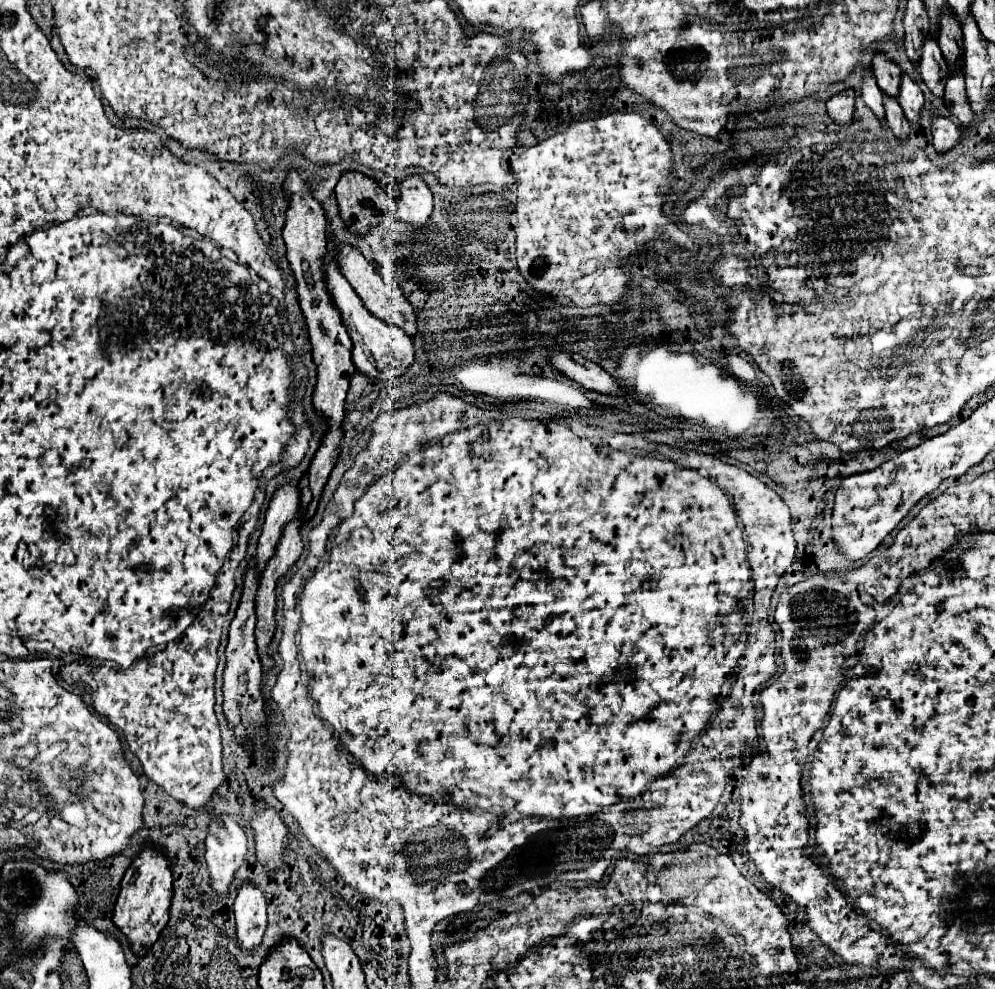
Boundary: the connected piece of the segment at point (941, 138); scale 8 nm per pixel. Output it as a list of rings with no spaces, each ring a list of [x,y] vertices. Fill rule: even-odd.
[[[934,113],[930,127],[932,127],[932,137],[934,137],[936,151],[948,151],[960,139],[960,133],[958,133],[956,123],[950,121],[948,117],[942,117],[942,115],[936,115]]]

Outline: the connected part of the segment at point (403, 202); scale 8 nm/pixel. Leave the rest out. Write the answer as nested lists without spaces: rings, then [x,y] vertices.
[[[408,175],[400,185],[400,199],[398,199],[398,213],[396,217],[408,223],[414,223],[414,227],[424,227],[426,219],[432,215],[432,191],[426,185],[426,181],[420,175]]]

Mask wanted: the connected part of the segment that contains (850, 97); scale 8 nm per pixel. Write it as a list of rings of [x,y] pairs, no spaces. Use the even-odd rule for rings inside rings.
[[[846,89],[846,91],[832,95],[826,101],[826,111],[836,123],[848,125],[854,115],[854,89]]]

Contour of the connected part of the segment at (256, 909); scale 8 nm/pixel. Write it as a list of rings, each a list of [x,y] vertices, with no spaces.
[[[244,881],[238,887],[234,899],[236,913],[236,937],[244,951],[254,949],[266,929],[266,897],[252,881]]]

